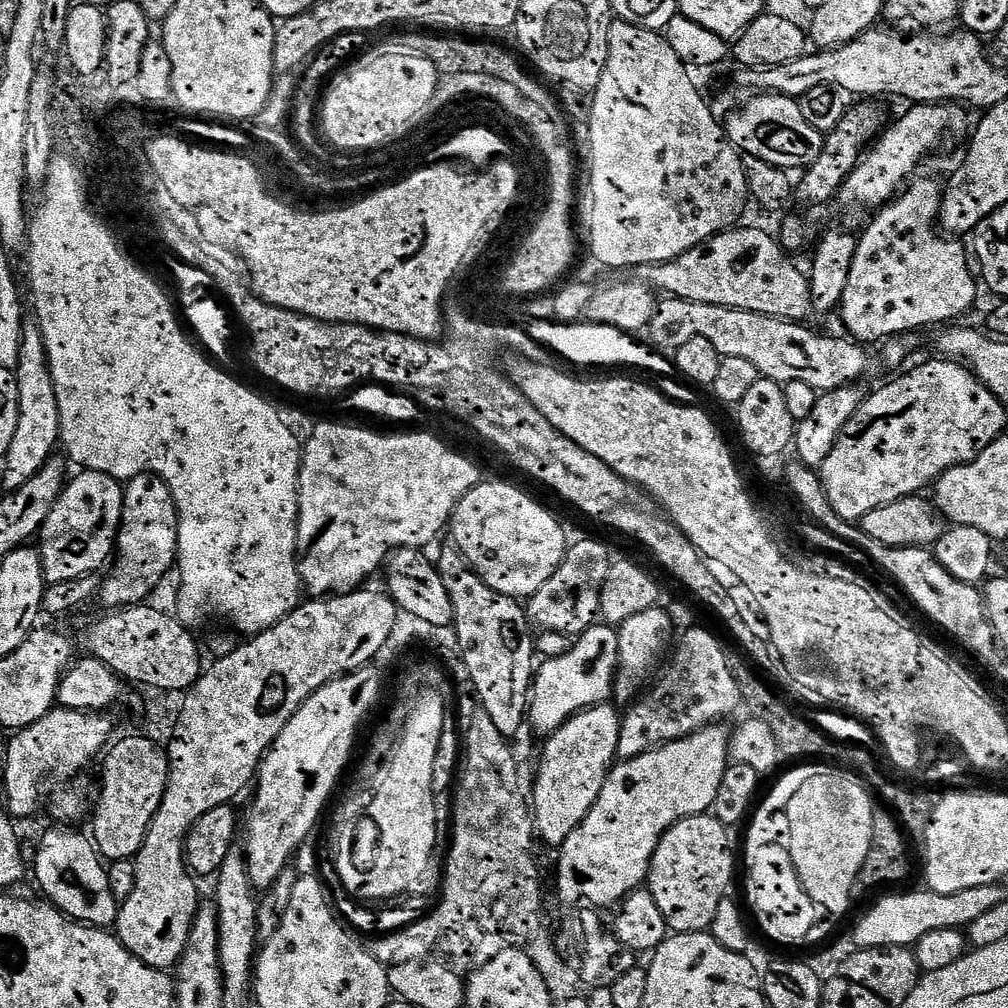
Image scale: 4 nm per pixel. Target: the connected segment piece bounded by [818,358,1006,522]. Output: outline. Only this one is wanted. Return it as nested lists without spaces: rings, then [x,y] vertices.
[[[943,358],[935,359],[928,360],[921,368],[916,368],[913,372],[908,372],[905,376],[900,376],[897,380],[890,381],[885,388],[878,389],[869,400],[866,400],[866,398],[861,399],[859,410],[854,414],[854,418],[850,418],[850,422],[841,432],[840,437],[836,439],[835,446],[830,450],[830,458],[826,458],[826,462],[818,469],[818,475],[821,484],[824,485],[824,493],[830,502],[837,521],[859,522],[866,514],[870,514],[870,510],[878,510],[878,506],[886,506],[890,502],[898,502],[907,496],[923,493],[925,491],[923,488],[928,483],[929,487],[933,482],[940,479],[942,473],[958,467],[959,464],[970,463],[975,456],[980,454],[986,446],[993,444],[1005,431],[1004,412],[1006,412],[1006,408],[1005,405],[998,402],[996,395],[963,364],[957,364],[954,360]]]

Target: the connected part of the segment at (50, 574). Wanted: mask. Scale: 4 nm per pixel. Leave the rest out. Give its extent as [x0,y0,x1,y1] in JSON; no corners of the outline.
[38,472,125,585]

